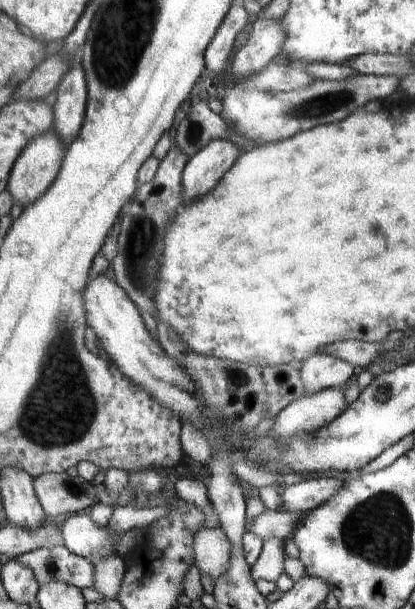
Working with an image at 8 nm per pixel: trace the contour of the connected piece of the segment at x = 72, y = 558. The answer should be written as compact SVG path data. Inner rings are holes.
M65 545L40 547L17 557L26 565L39 587L48 581L62 581L80 590L94 587L94 563L72 553Z

